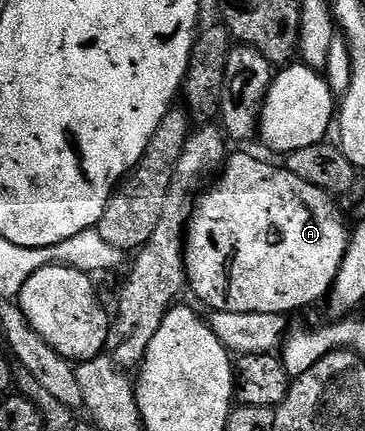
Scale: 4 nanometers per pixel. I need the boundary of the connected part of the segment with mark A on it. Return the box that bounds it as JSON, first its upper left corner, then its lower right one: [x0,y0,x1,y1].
[184,153,348,316]

